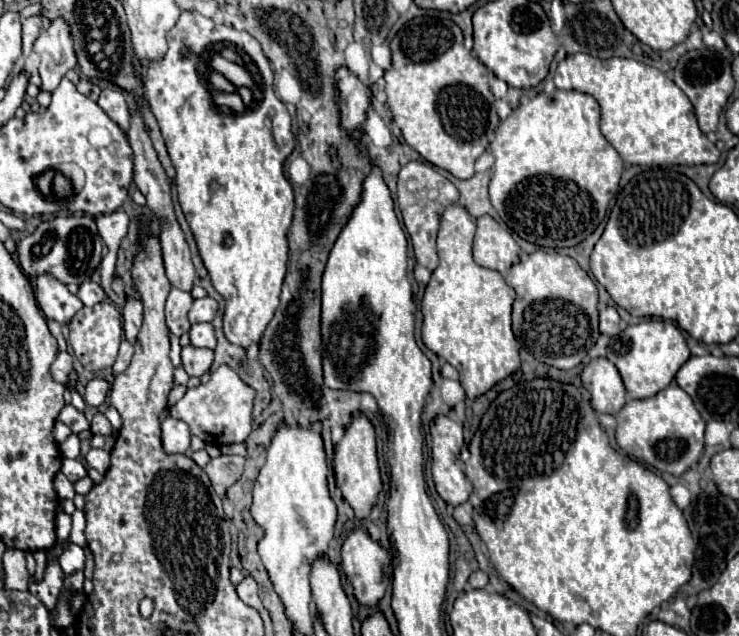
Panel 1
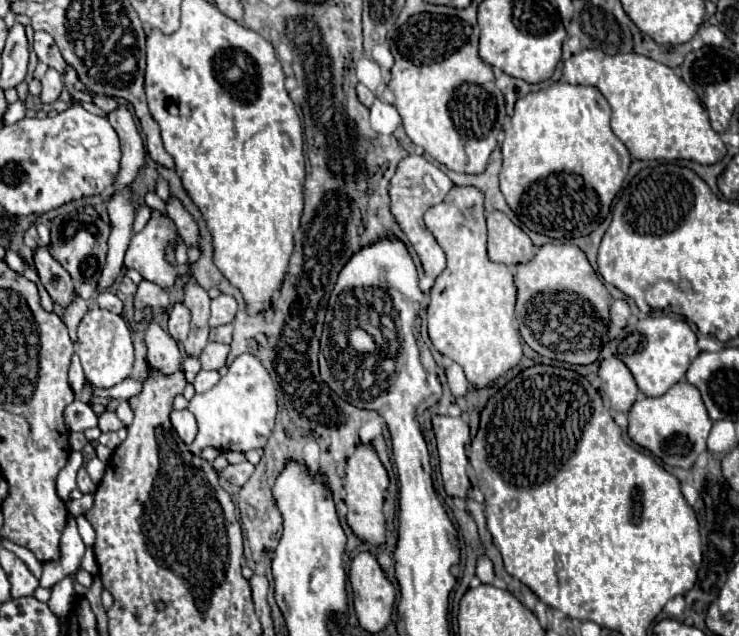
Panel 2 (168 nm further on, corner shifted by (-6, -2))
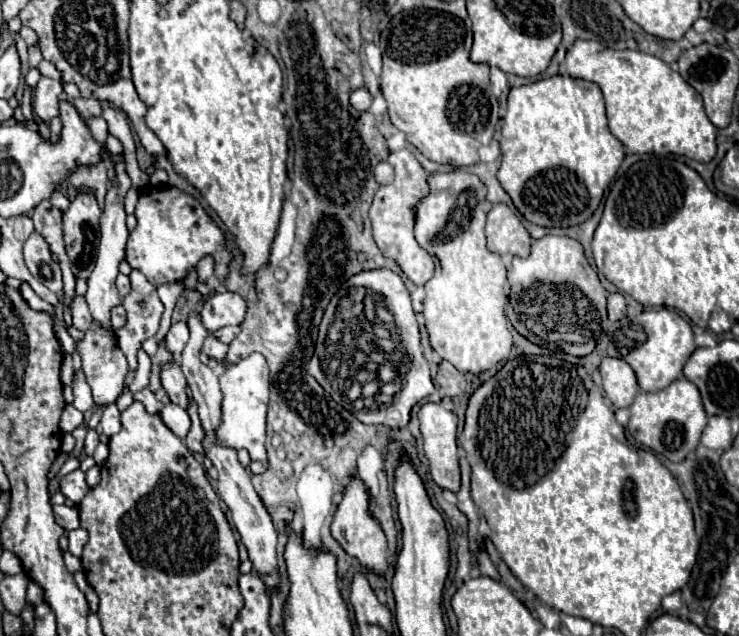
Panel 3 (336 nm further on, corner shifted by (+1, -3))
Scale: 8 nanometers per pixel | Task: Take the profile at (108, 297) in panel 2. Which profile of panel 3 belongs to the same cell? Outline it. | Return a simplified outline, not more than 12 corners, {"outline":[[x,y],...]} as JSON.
{"outline":[[122,305],[112,307],[110,323],[114,329],[126,323]]}

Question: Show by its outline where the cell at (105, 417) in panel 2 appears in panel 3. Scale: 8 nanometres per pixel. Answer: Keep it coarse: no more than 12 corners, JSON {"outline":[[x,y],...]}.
{"outline":[[112,403],[104,409],[98,433],[110,437],[120,431],[120,411]]}

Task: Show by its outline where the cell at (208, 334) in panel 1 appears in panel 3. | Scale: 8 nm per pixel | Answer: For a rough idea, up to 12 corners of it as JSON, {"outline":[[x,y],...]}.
{"outline":[[222,327],[214,331],[216,339],[222,343],[230,343],[240,327]]}

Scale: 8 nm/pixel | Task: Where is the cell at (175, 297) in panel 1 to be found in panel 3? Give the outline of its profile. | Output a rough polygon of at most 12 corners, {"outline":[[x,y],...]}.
{"outline":[[184,321],[174,323],[166,333],[166,349],[178,357],[188,341]]}

